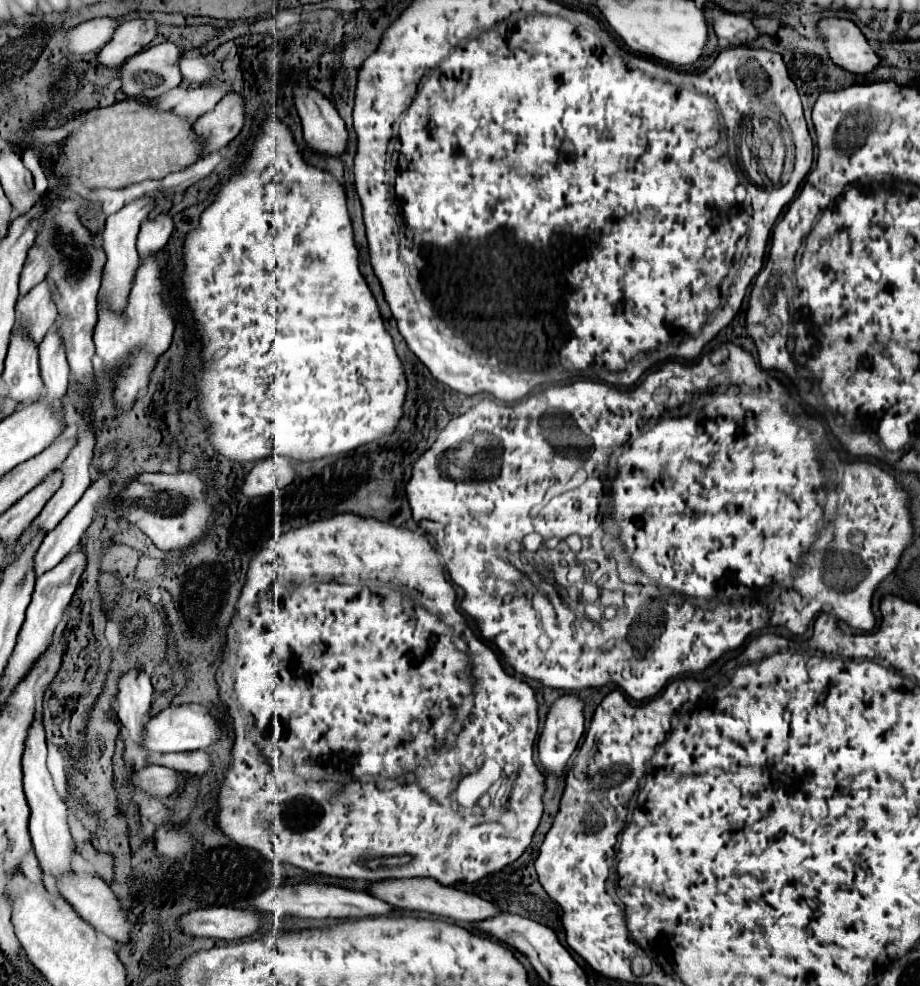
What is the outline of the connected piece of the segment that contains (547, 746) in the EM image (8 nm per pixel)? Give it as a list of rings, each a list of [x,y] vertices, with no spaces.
[[[576,696],[558,698],[546,716],[544,732],[538,740],[540,764],[548,774],[560,778],[568,758],[584,732],[584,702]]]

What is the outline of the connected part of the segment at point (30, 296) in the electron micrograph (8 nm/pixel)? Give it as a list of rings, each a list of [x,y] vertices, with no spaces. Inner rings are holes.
[[[42,280],[26,296],[22,296],[16,304],[16,314],[24,328],[28,330],[28,334],[32,336],[32,340],[42,342],[42,336],[58,318],[50,282]]]

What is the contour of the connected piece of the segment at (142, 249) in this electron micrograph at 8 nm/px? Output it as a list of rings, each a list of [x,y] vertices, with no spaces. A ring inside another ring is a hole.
[[[162,214],[158,218],[148,218],[138,234],[138,254],[140,258],[150,256],[166,246],[170,234],[174,232],[174,220],[170,214]]]

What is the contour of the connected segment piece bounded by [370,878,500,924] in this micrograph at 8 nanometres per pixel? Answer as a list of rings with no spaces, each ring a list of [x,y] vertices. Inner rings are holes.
[[[406,878],[406,880],[374,882],[370,888],[370,894],[386,900],[388,904],[394,904],[400,910],[422,910],[422,912],[430,912],[436,916],[448,916],[460,924],[472,924],[472,922],[478,922],[482,918],[496,916],[500,912],[496,906],[492,906],[490,902],[486,902],[474,894],[468,894],[468,892],[462,892],[462,890],[456,890],[450,886],[442,886],[430,878]]]

